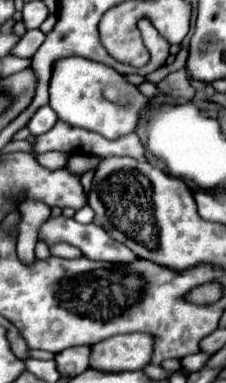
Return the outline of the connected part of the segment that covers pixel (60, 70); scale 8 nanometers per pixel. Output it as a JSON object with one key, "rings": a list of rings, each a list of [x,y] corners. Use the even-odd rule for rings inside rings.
{"rings":[[[67,57],[55,63],[53,77],[49,83],[49,97],[49,105],[59,115],[59,119],[65,119],[65,123],[73,123],[75,127],[97,131],[99,135],[105,135],[105,139],[119,139],[123,135],[135,133],[139,125],[139,115],[149,105],[149,97],[145,97],[135,85],[127,83],[127,79],[121,73],[117,73],[113,67],[107,67],[85,57]],[[107,85],[127,91],[131,95],[131,105],[127,109],[121,109],[109,99],[105,99],[103,89]]]}

